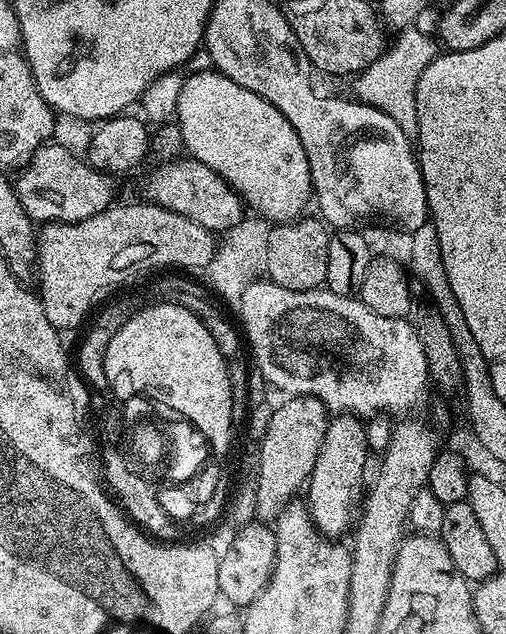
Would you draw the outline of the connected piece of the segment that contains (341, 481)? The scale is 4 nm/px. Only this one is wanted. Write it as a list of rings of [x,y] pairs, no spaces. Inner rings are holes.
[[[344,412],[330,417],[319,456],[315,456],[315,468],[307,483],[309,515],[322,534],[341,536],[337,534],[350,529],[355,511],[363,498],[361,485],[365,482],[365,465],[369,458],[371,459],[371,451],[367,444],[365,422],[356,414]]]

